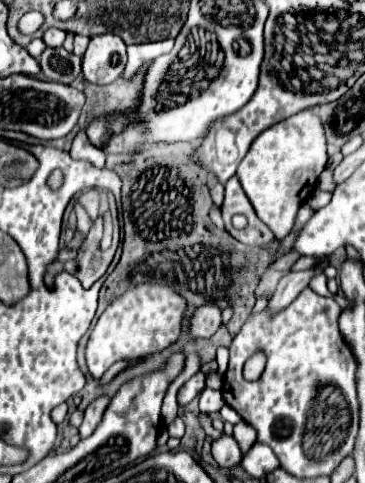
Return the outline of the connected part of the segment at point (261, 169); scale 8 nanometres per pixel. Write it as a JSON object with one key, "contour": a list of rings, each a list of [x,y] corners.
{"contour":[[[310,109],[300,111],[278,125],[272,125],[252,143],[248,155],[240,163],[240,183],[254,211],[264,223],[270,223],[270,229],[276,237],[286,237],[288,229],[292,229],[296,209],[314,191],[318,175],[324,171],[326,159],[324,125]]]}

